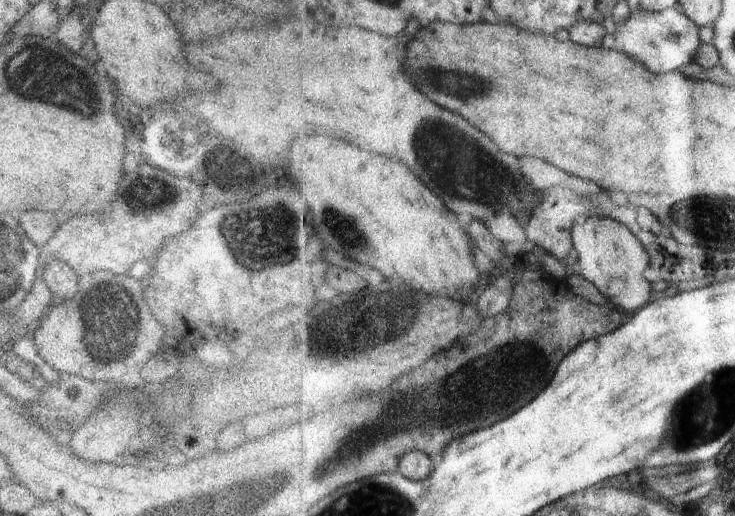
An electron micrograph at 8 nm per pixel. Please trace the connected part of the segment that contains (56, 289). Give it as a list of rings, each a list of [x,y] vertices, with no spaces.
[[[52,260],[44,267],[41,275],[42,280],[59,301],[71,300],[79,293],[79,278],[62,260]]]

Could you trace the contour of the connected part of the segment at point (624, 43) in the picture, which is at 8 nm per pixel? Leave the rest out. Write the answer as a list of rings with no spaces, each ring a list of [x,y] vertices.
[[[676,5],[656,13],[632,11],[624,23],[618,24],[615,38],[620,50],[626,50],[636,60],[646,62],[654,72],[680,71],[697,61],[704,44],[700,28],[684,9]]]

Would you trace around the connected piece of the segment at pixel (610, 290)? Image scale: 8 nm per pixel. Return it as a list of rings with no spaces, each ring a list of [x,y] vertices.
[[[590,216],[586,220],[586,224],[576,223],[573,228],[574,248],[579,253],[579,262],[581,274],[601,291],[601,293],[613,303],[618,304],[624,310],[628,310],[630,314],[640,311],[640,308],[648,306],[652,300],[652,282],[646,278],[646,270],[650,268],[650,254],[644,247],[644,244],[628,230],[628,226],[612,220],[612,218],[598,218],[598,216]]]

